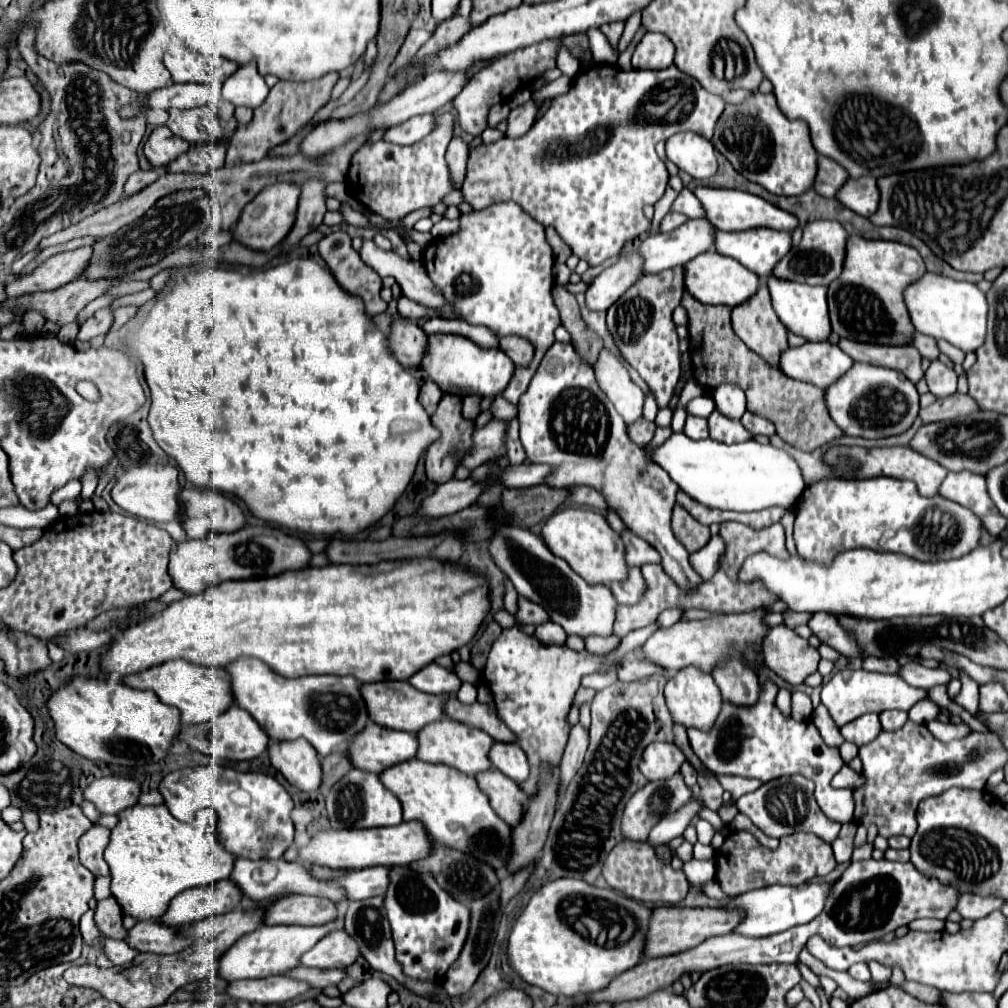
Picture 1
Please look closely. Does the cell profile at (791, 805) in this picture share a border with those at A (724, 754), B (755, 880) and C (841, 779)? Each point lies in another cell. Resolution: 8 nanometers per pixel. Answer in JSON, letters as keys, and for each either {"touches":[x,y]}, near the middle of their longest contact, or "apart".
{"A":{"touches":[813,793]},"B":{"touches":[809,833]},"C":"apart"}

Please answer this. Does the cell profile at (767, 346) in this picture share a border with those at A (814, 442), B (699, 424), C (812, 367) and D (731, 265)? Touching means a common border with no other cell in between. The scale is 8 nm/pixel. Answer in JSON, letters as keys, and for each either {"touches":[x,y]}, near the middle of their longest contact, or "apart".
{"A":{"touches":[747,345]},"B":"apart","C":{"touches":[780,355]},"D":{"touches":[749,298]}}

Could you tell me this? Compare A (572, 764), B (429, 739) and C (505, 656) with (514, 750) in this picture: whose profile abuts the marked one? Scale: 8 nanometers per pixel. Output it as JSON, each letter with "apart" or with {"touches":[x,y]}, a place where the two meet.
{"A":"apart","B":{"touches":[487,754]},"C":{"touches":[527,761]}}

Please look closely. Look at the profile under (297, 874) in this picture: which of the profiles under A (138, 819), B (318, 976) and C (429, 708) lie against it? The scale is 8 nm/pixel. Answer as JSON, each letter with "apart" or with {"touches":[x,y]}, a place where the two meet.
{"A":{"touches":[232,867]},"B":"apart","C":"apart"}

